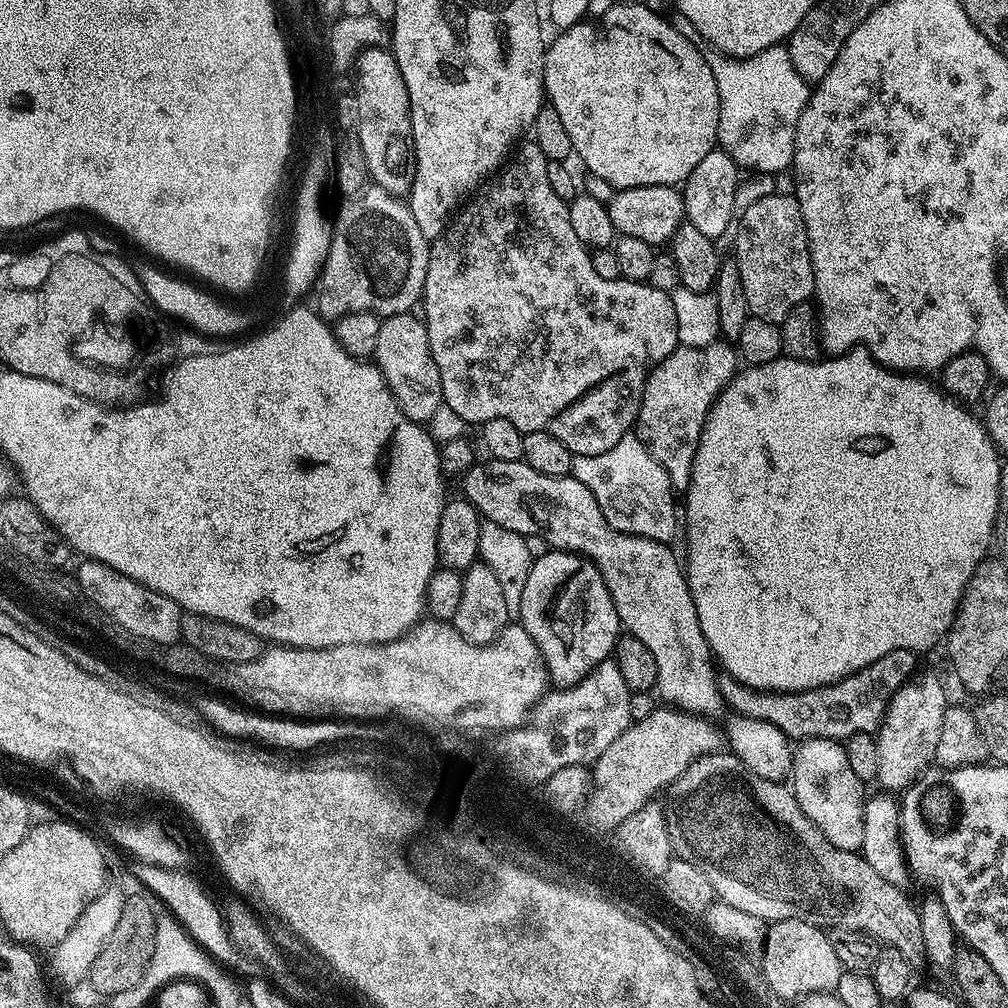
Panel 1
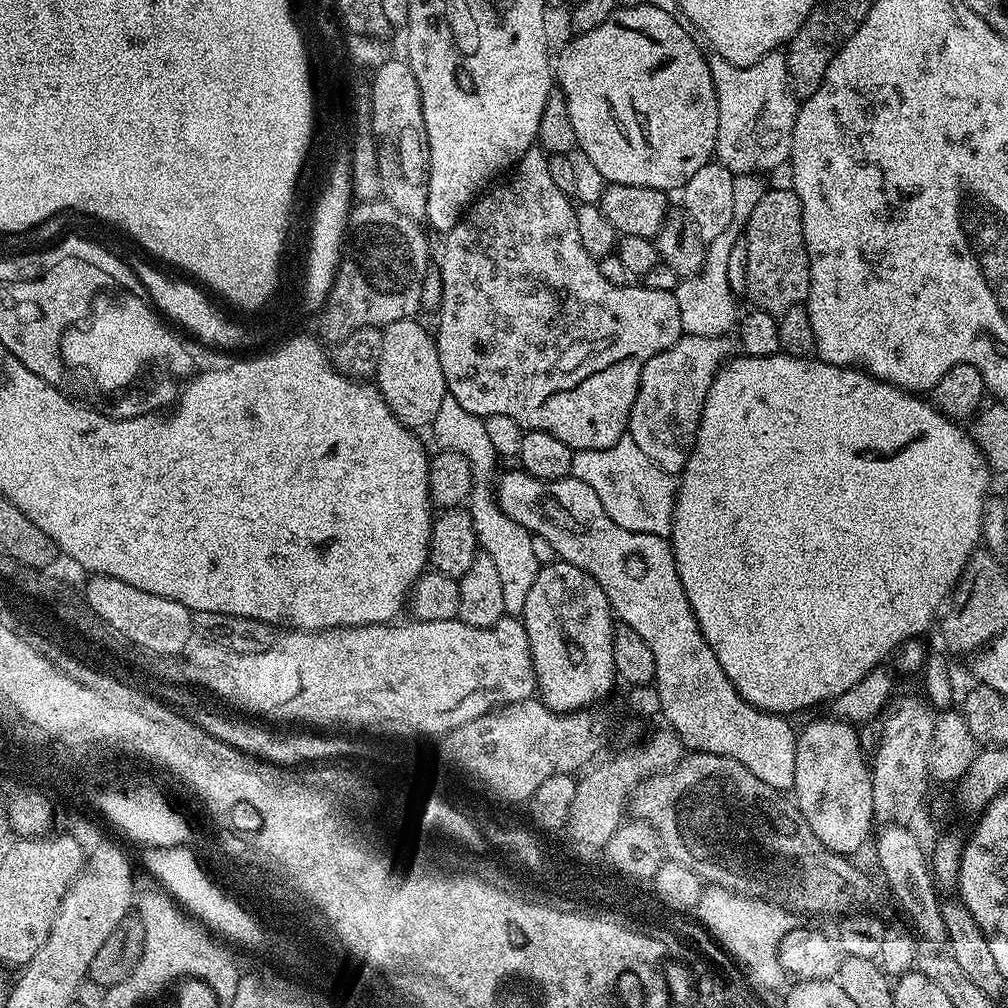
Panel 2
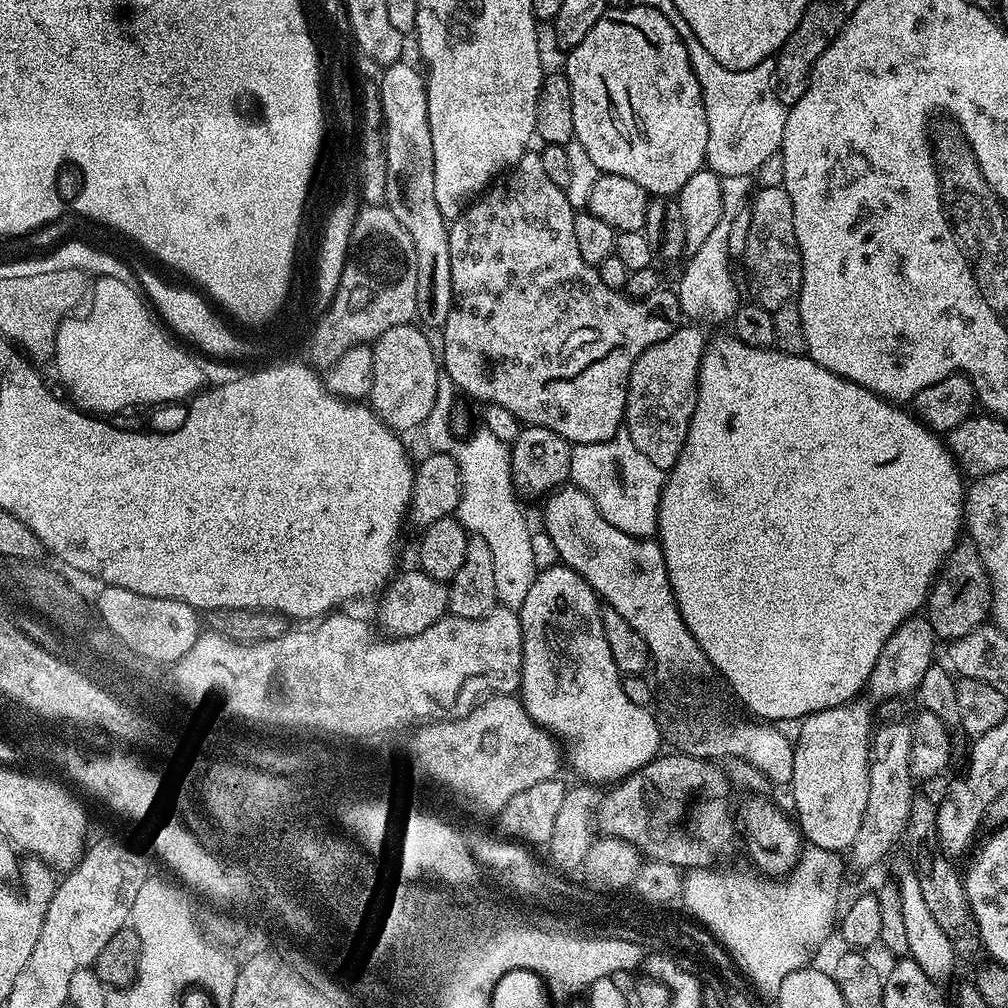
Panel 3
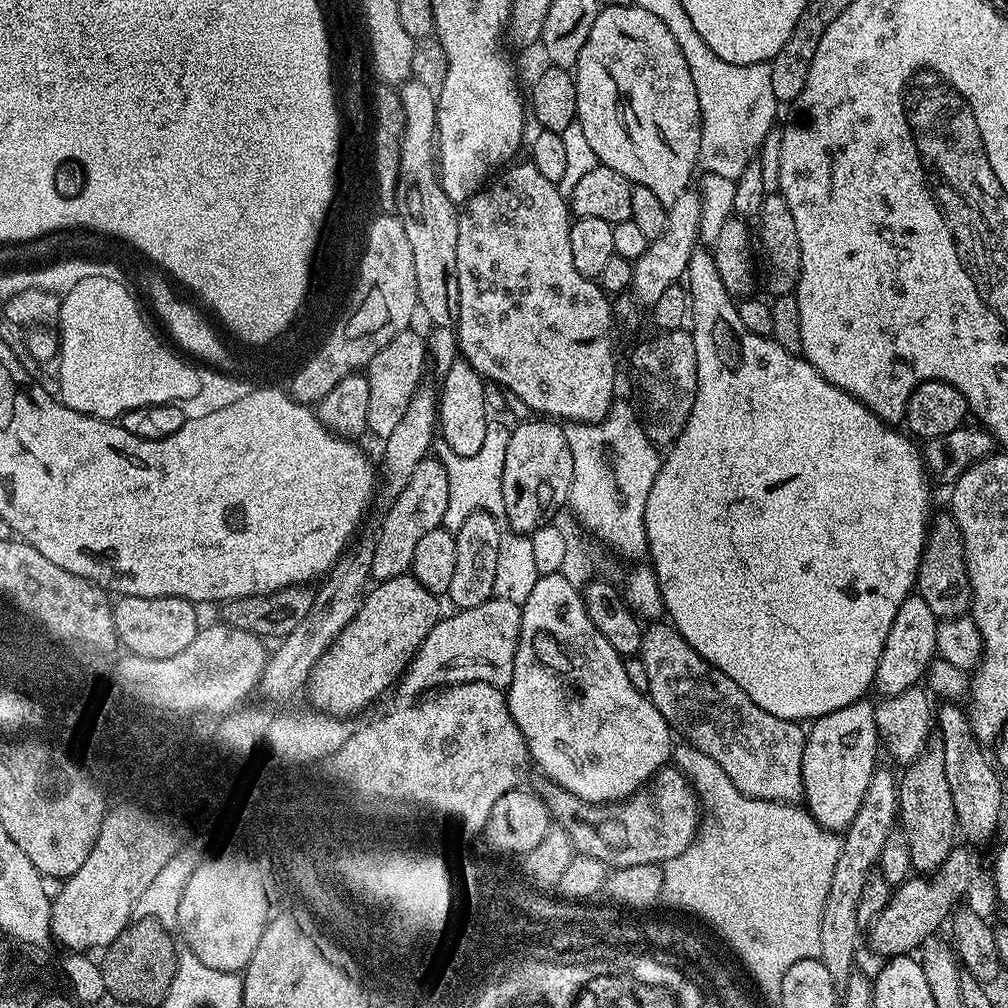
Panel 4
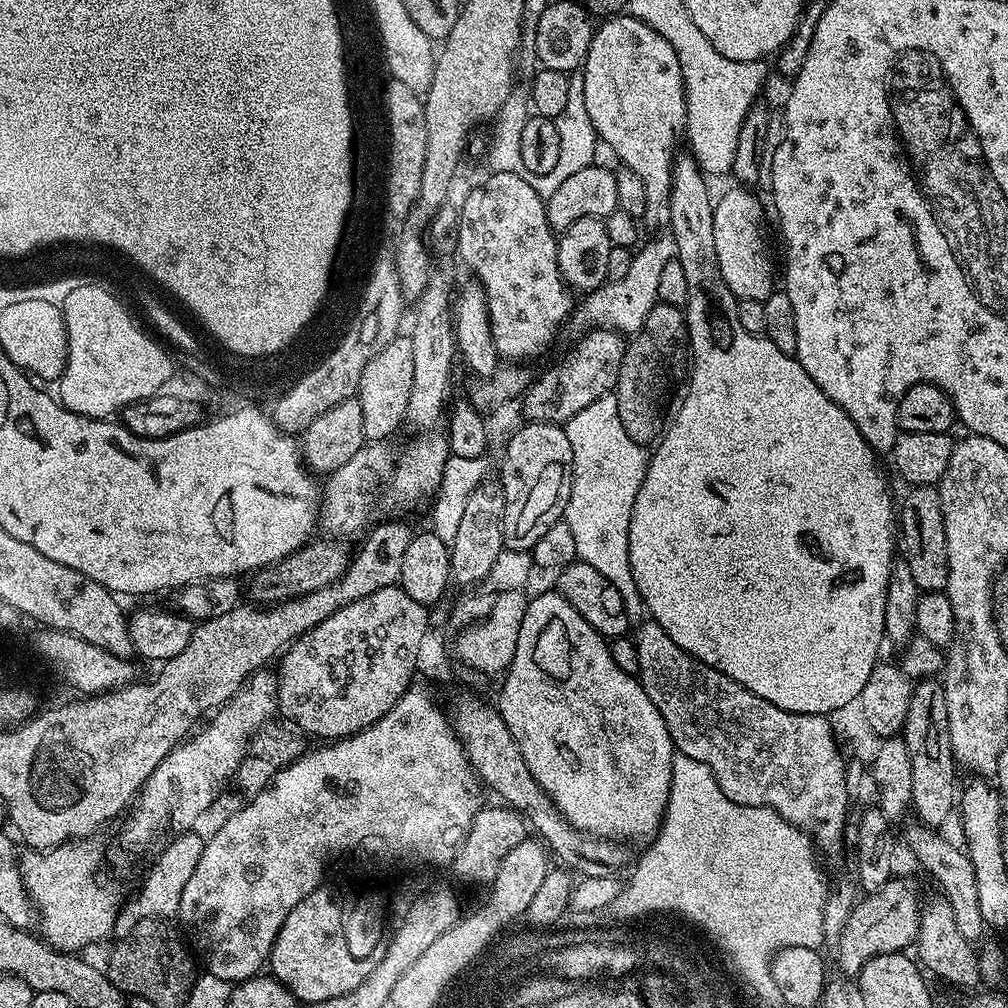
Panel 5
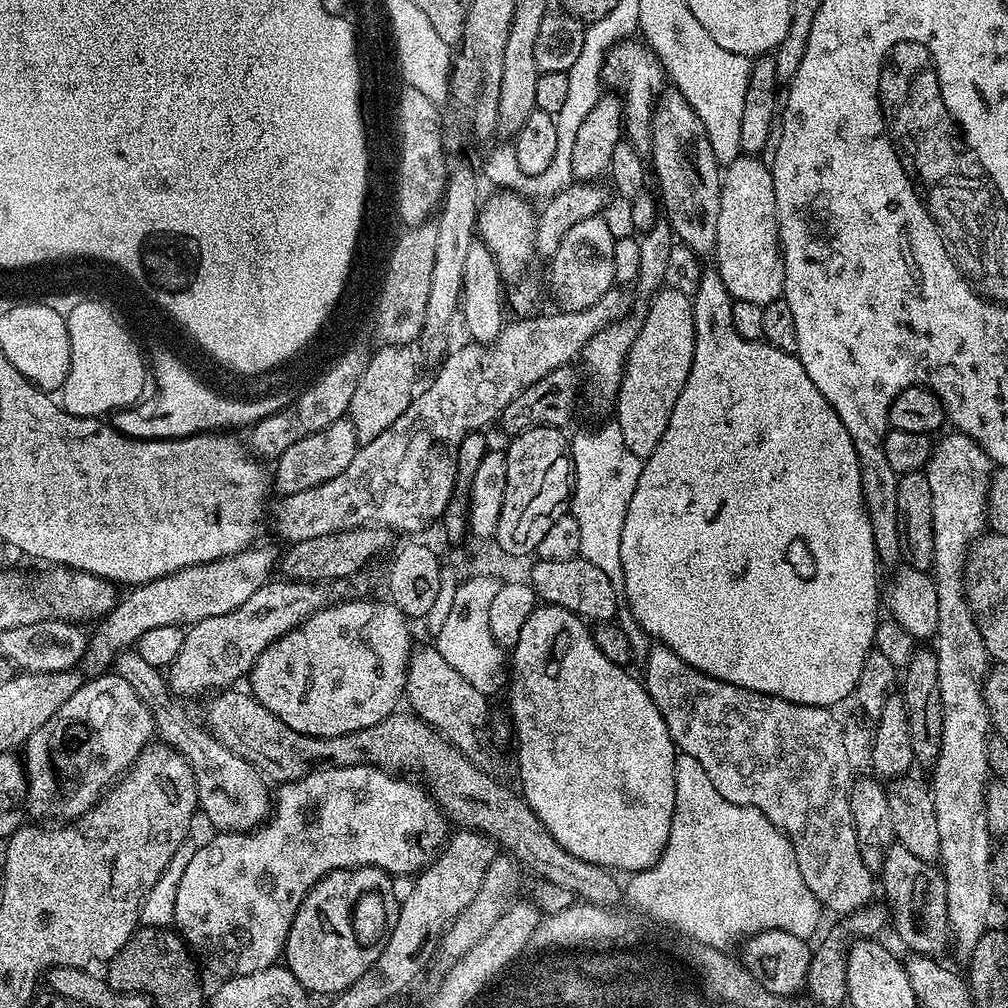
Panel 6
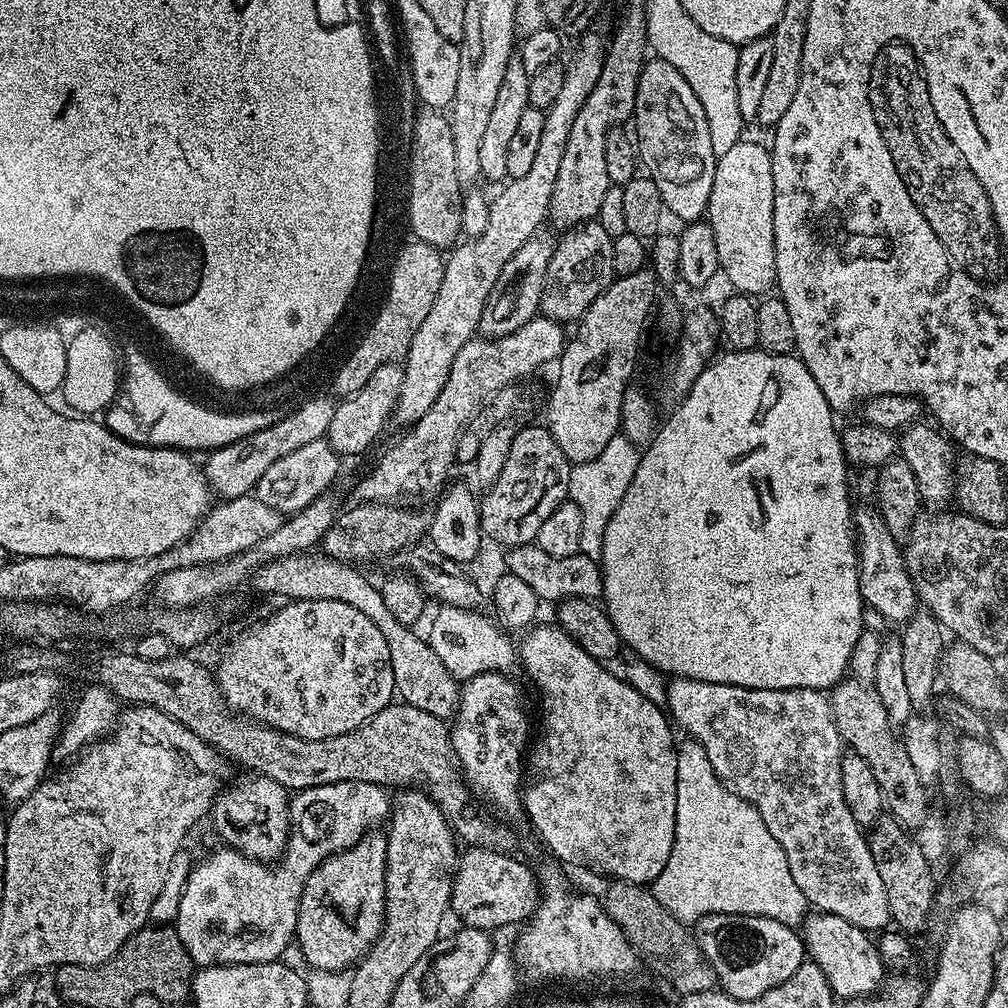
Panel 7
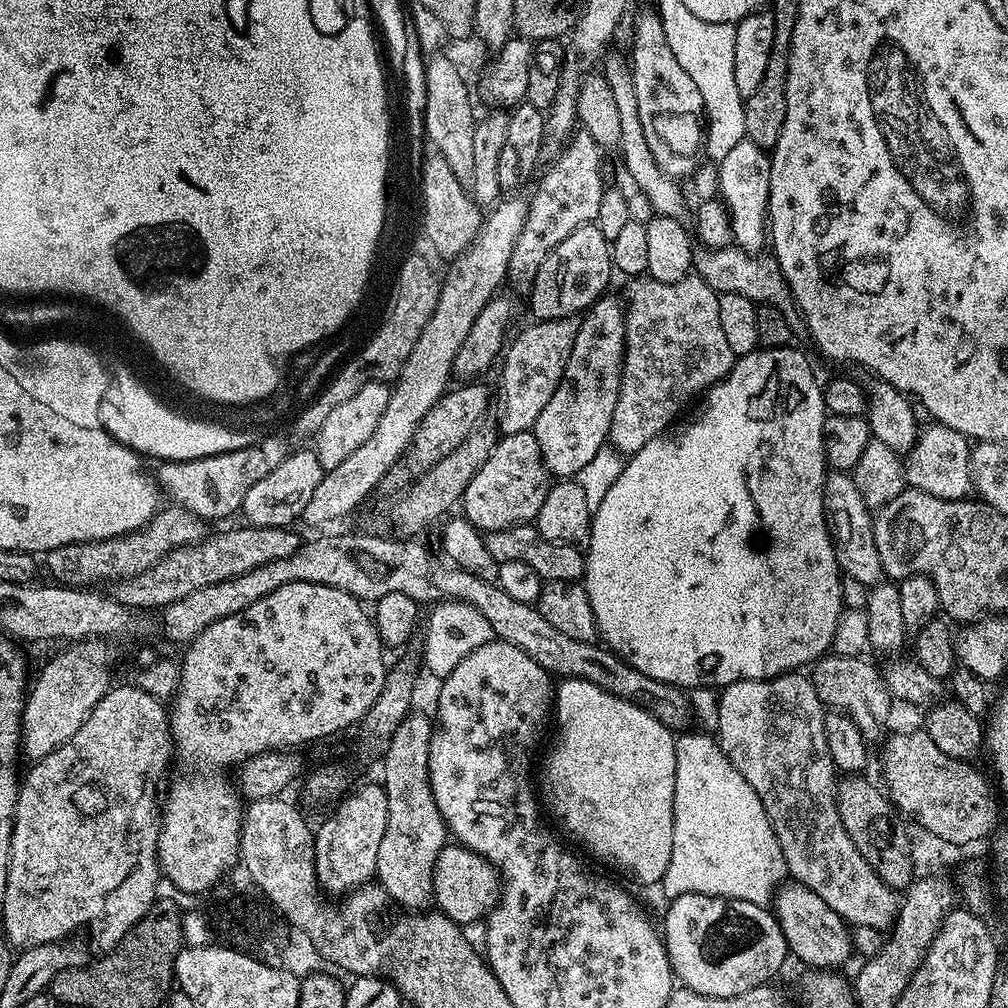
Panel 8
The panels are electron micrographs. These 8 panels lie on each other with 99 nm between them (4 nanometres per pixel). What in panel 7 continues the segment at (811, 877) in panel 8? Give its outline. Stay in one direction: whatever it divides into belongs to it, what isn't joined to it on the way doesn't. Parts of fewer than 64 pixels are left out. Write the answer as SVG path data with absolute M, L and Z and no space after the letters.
M672 678L668 684L666 712L697 740L714 766L714 774L735 796L750 802L762 814L766 830L774 834L790 862L790 874L798 890L817 913L829 912L861 926L889 923L888 899L870 854L868 837L854 822L842 794L842 741L832 717L832 701L818 688L762 690L733 684L707 684L701 680Z

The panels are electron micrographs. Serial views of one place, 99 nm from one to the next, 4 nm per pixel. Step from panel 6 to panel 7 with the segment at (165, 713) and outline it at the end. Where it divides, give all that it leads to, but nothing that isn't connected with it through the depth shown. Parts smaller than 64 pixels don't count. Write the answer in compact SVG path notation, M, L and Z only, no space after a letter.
M259 774L247 778L249 780L240 780L237 784L229 783L217 795L210 809L210 821L227 847L252 860L275 862L283 856L288 844L289 789Z

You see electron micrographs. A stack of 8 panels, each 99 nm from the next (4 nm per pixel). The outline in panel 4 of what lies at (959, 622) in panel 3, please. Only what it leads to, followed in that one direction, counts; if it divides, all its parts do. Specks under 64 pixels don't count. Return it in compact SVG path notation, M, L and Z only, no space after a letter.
M944 510L937 516L935 513L931 517L928 538L924 542L924 553L916 575L915 591L941 621L955 620L971 609L972 587L968 581L968 571L964 561L964 539L951 511Z

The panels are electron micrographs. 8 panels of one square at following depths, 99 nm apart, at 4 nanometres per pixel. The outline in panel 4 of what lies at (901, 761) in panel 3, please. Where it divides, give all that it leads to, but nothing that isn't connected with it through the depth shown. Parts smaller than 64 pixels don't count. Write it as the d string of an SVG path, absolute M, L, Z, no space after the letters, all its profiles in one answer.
M883 770L873 772L870 786L862 798L862 806L840 841L838 863L834 865L834 878L830 878L830 894L826 894L826 906L822 910L822 950L819 959L826 966L831 981L838 990L846 988L854 973L852 964L856 956L856 943L859 942L862 932L862 925L857 922L858 898L862 895L862 886L880 863L882 846L886 846L886 838L897 827L899 810L900 790L897 777L892 777Z

